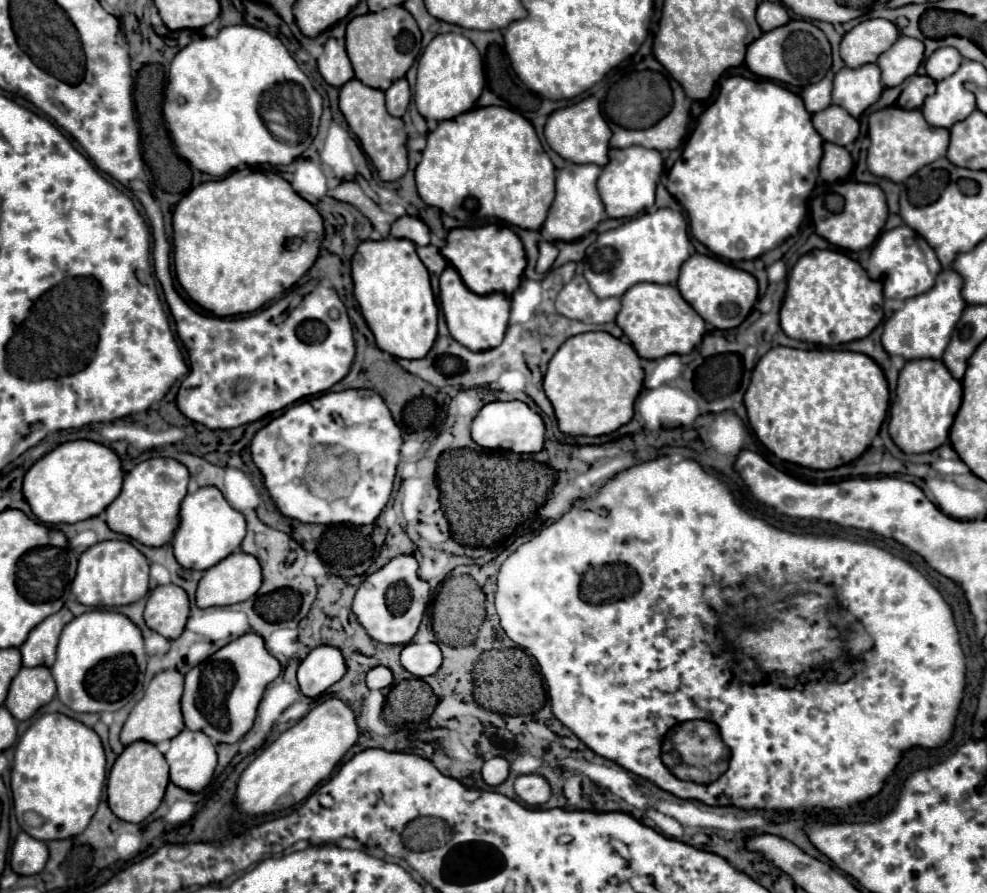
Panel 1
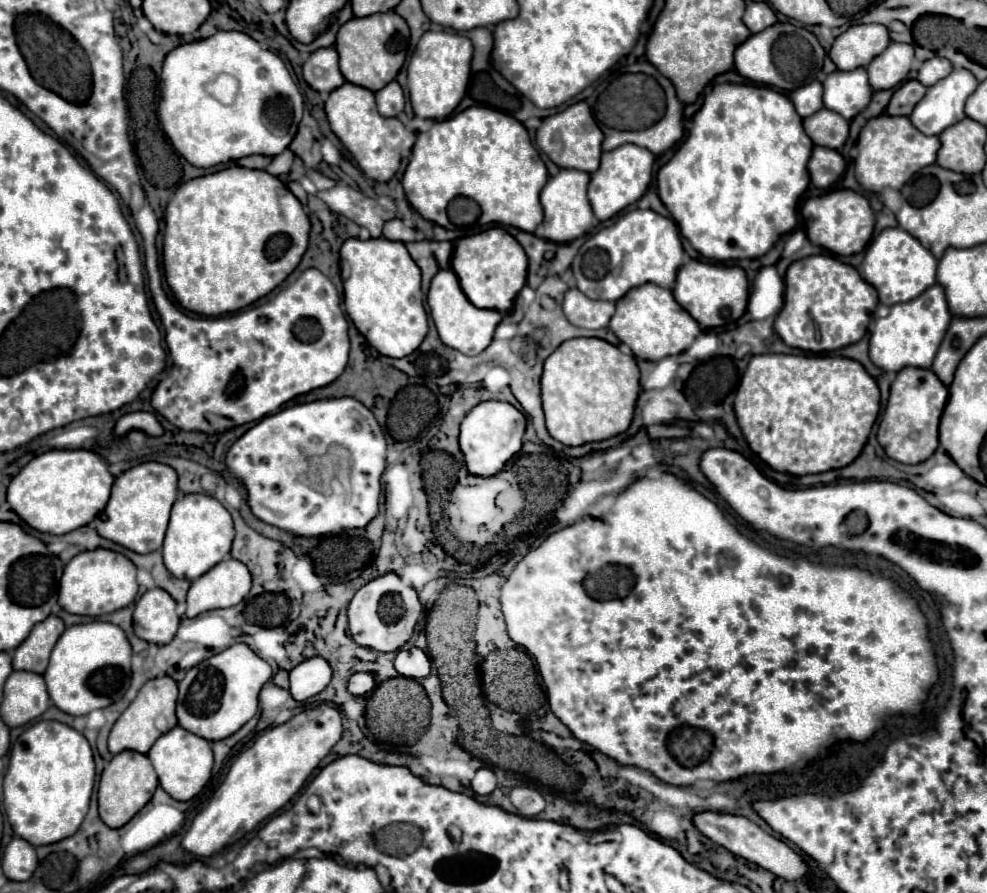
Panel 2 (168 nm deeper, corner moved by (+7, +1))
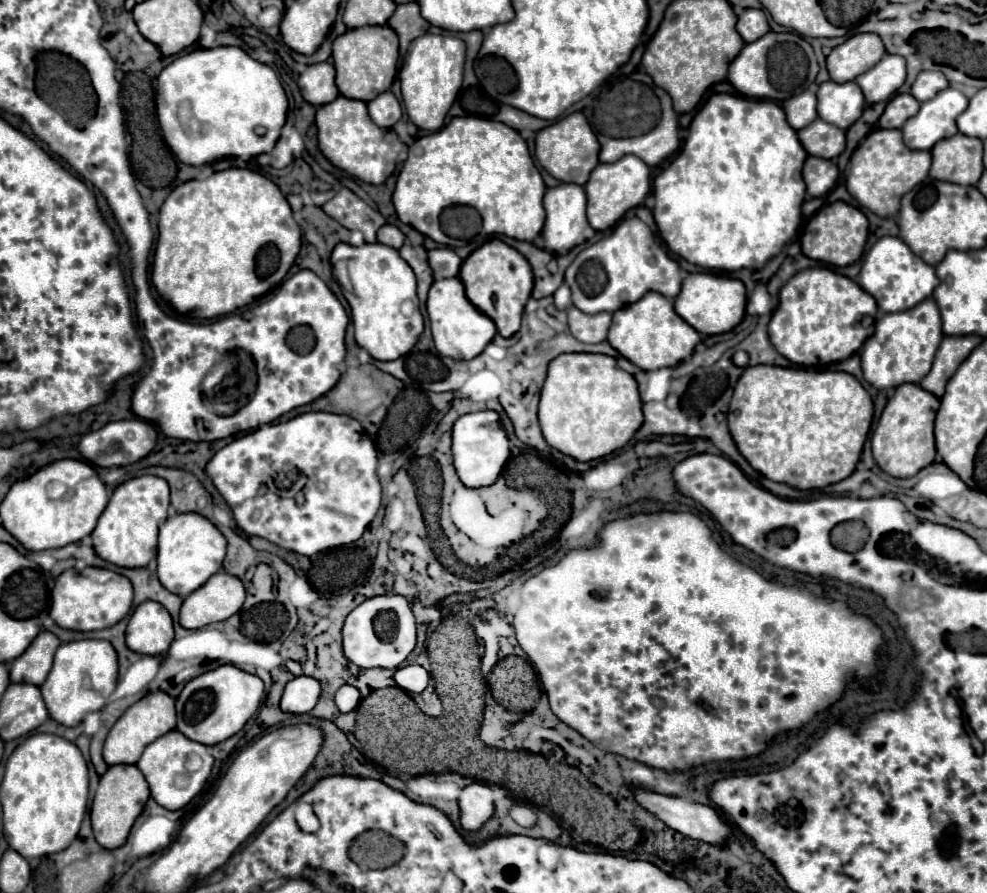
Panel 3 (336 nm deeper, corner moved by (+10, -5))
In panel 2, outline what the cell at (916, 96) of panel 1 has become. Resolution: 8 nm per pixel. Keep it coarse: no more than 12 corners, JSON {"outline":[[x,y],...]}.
{"outline":[[904,81],[892,95],[886,115],[908,117],[926,87]]}

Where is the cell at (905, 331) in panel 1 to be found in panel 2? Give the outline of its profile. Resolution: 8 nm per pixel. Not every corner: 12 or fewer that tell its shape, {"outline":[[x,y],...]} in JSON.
{"outline":[[940,285],[870,331],[882,371],[930,369],[952,315]]}

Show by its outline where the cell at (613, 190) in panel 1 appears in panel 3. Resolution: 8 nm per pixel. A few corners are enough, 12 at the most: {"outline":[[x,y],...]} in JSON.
{"outline":[[639,157],[599,163],[589,181],[587,219],[605,231],[647,197]]}

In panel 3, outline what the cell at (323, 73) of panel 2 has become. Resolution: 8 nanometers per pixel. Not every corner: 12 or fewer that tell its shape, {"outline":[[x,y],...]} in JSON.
{"outline":[[329,61],[309,65],[301,95],[311,105],[331,103],[339,89]]}

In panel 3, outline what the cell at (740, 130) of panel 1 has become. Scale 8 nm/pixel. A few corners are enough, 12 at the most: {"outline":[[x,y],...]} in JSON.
{"outline":[[711,95],[653,183],[673,253],[763,267],[807,151],[780,105]]}

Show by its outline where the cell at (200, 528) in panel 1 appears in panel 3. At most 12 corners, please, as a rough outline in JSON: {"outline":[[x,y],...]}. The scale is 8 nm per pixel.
{"outline":[[199,513],[159,527],[157,575],[187,597],[221,571],[227,539]]}

